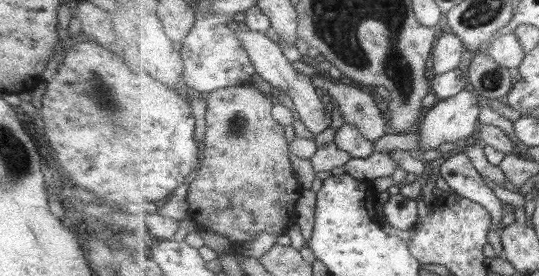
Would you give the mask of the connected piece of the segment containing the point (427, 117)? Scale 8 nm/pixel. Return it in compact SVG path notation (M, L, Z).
M466 87L458 95L441 100L432 108L426 110L423 119L415 128L421 136L420 150L455 148L460 141L465 141L472 137L475 133L476 125L479 125L478 115L482 113L480 104L485 104L482 97L470 87Z

